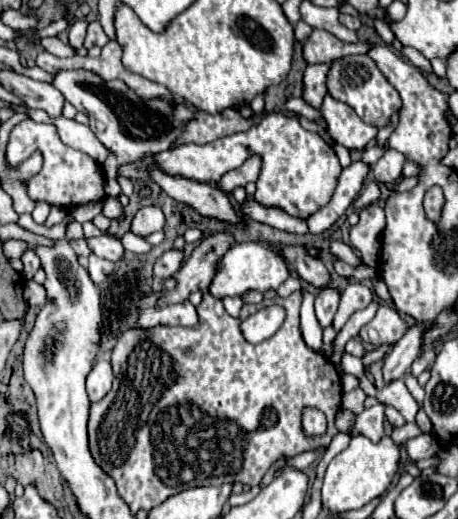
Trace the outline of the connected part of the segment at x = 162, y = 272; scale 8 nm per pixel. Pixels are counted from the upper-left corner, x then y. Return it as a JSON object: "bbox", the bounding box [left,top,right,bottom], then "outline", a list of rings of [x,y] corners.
{"bbox":[155,250,183,280],"outline":[[[177,250],[165,252],[165,254],[155,262],[155,278],[159,278],[159,280],[171,278],[171,276],[179,270],[181,264],[183,264],[183,252],[177,252]]]}

